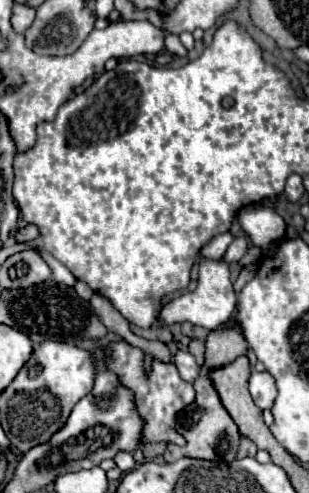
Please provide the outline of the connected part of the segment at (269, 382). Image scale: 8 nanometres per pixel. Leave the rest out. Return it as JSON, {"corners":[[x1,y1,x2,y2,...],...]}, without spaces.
{"corners":[[252,371,250,377,250,391,252,391,252,399,260,409,270,409,274,399,276,399,276,381,268,371]]}

